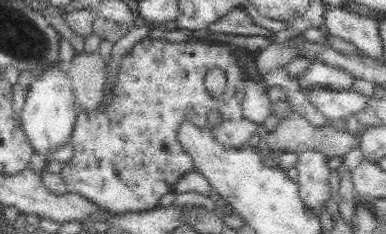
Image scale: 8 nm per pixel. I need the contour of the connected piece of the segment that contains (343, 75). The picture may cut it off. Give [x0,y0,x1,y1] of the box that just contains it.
[297,62,354,98]

